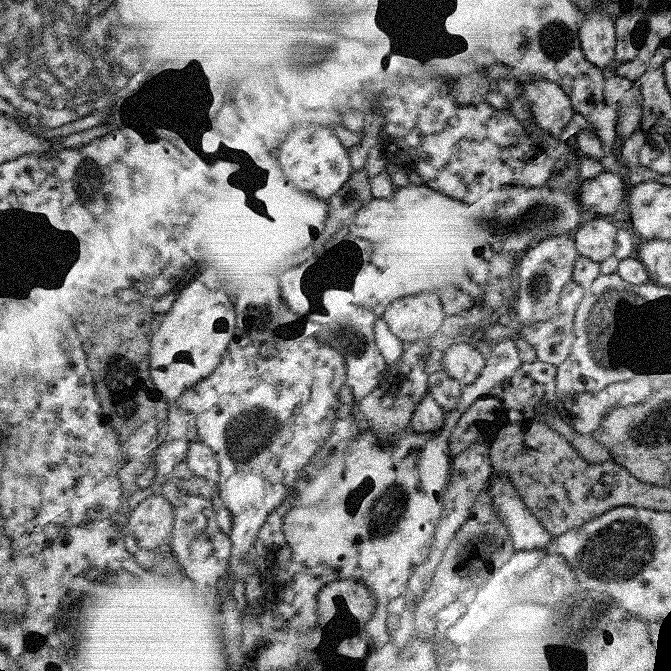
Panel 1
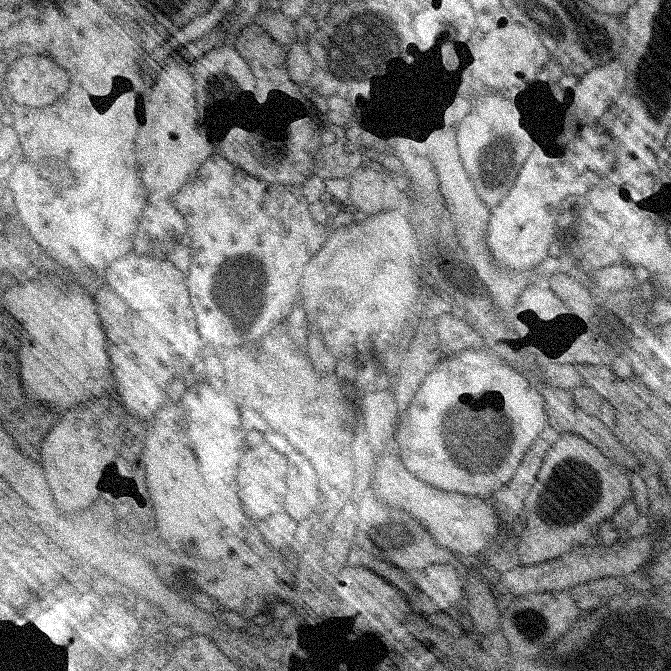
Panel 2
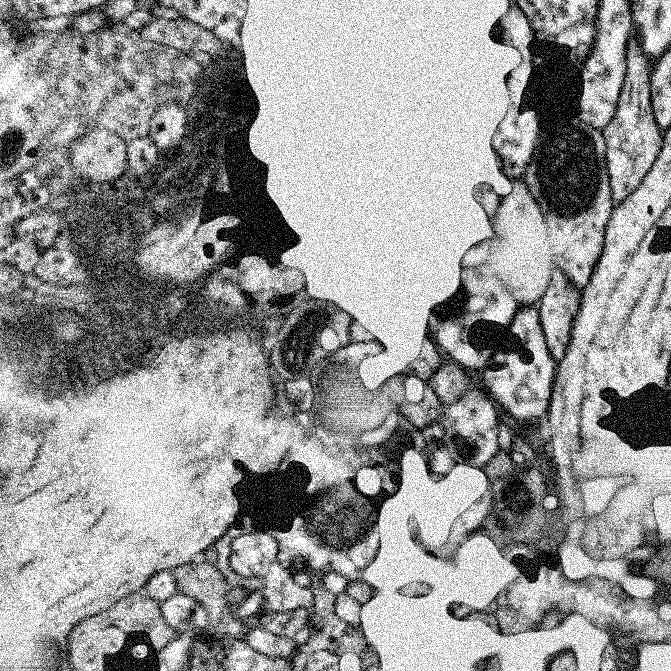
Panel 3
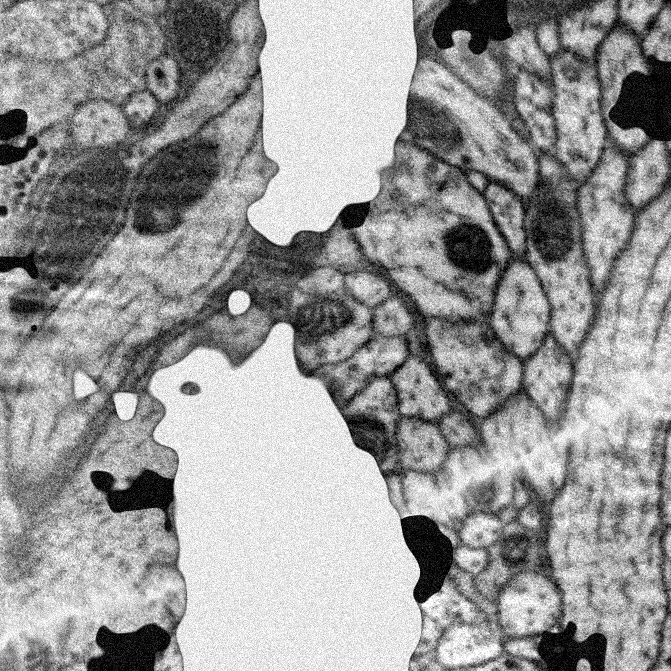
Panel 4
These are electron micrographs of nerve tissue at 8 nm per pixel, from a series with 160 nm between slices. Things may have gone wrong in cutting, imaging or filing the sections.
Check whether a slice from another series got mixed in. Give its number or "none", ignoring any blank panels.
2

